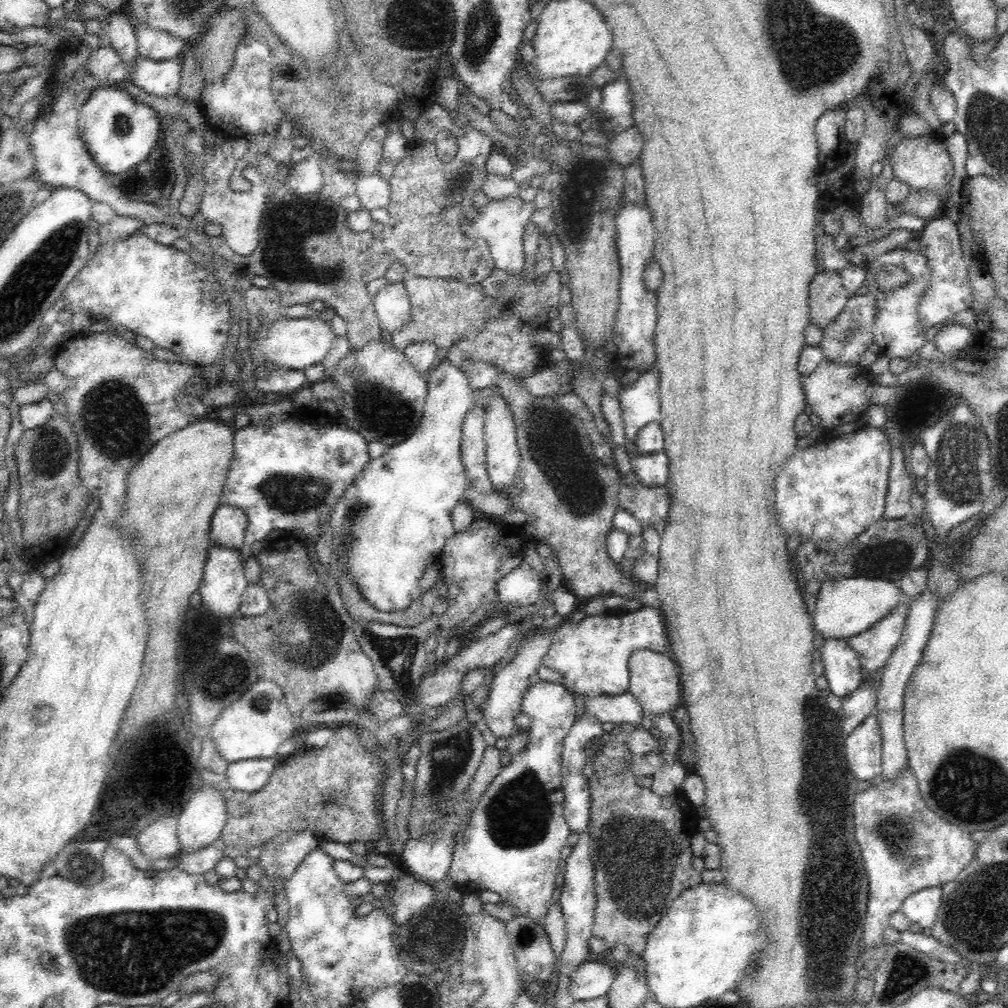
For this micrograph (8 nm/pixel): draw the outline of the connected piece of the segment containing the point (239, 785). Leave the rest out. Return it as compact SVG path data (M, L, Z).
M278 755L272 758L246 758L246 760L231 762L226 772L227 782L234 790L247 793L256 792L264 788L278 764Z

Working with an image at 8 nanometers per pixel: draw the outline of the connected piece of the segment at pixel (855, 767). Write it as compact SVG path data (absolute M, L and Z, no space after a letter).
M876 708L845 737L845 757L853 775L862 780L879 780L882 737Z

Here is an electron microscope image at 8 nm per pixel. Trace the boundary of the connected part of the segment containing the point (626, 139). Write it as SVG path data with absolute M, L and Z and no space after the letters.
M632 125L624 132L619 132L613 140L608 142L606 147L609 150L609 155L612 156L612 160L627 167L634 162L638 163L644 143L640 131L635 125Z

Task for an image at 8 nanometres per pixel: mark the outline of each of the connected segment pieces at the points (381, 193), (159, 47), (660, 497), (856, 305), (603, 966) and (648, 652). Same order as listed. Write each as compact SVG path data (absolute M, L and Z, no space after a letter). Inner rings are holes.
M380 174L360 175L355 185L362 208L369 211L388 208L391 190L389 182L380 177Z
M140 23L140 26L135 28L135 36L137 54L152 60L181 58L181 53L187 45L182 39L170 36L168 32L151 28L148 24Z
M621 484L617 494L620 510L626 511L637 519L642 528L654 526L664 521L671 504L670 491L664 486L646 486Z
M868 293L851 295L836 320L832 320L823 328L823 338L819 347L824 353L825 360L845 366L859 365L868 346L875 342L872 332L874 318L876 318L876 299Z
M611 961L582 962L572 972L569 996L574 1001L584 1001L607 995L615 980L615 971L612 970Z
M651 649L634 650L629 662L629 691L640 703L643 712L652 716L671 712L681 704L682 687L679 670L671 655L654 652Z

